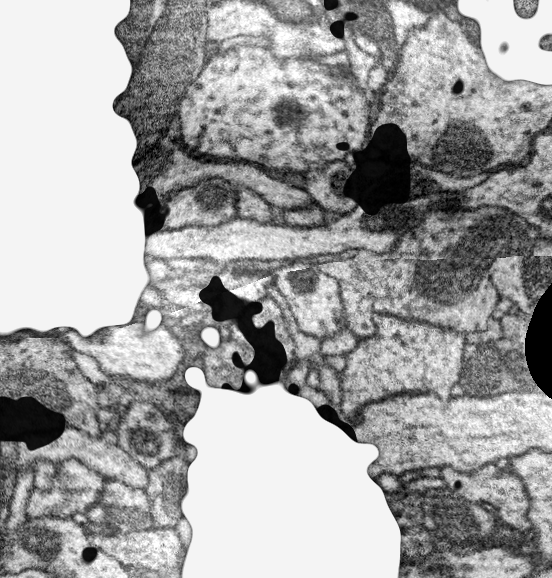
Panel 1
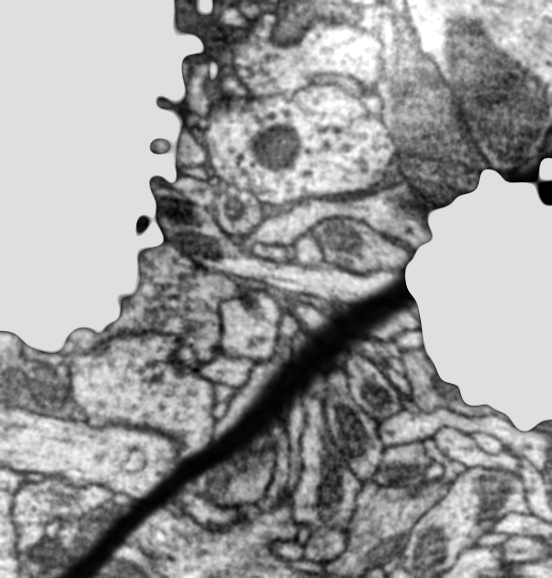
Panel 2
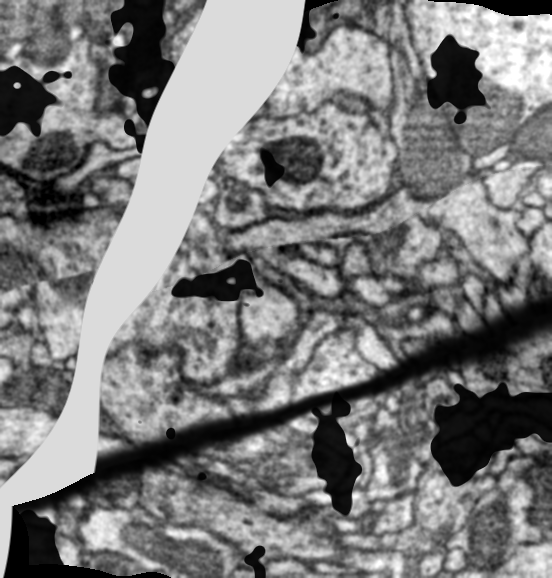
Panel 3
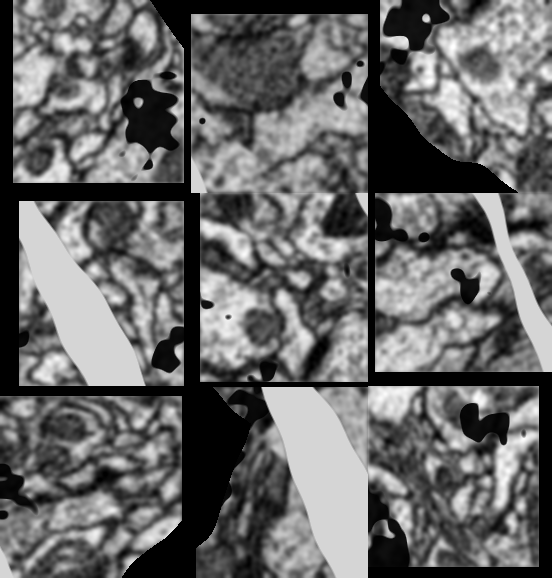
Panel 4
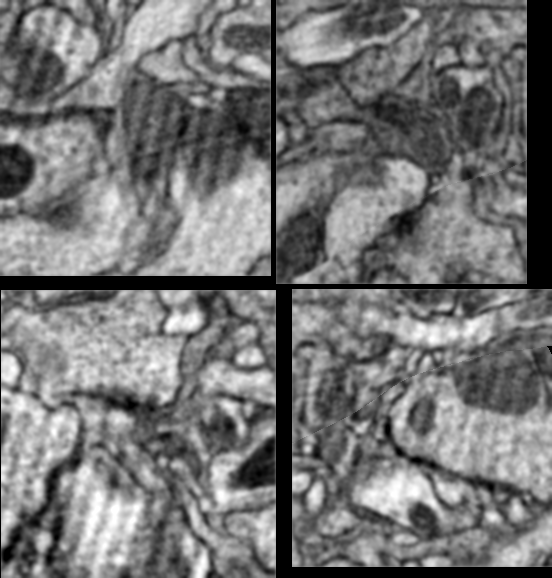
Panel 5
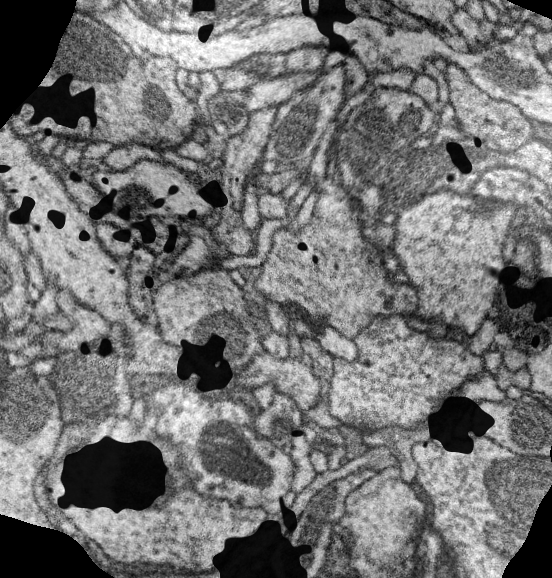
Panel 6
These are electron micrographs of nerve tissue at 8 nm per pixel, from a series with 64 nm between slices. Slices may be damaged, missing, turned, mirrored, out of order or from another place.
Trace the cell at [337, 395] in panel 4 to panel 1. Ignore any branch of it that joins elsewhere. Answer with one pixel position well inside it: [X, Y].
[237, 16]

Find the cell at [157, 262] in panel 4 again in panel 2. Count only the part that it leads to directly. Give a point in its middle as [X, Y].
[347, 244]

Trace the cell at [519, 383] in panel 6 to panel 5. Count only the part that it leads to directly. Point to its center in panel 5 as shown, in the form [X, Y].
[286, 257]

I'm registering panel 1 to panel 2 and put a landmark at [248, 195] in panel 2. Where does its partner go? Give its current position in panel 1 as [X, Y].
[323, 164]

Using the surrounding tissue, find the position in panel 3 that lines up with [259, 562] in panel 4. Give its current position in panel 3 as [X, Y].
[168, 42]

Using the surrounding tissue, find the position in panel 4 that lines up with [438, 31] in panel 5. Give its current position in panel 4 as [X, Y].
[100, 499]

